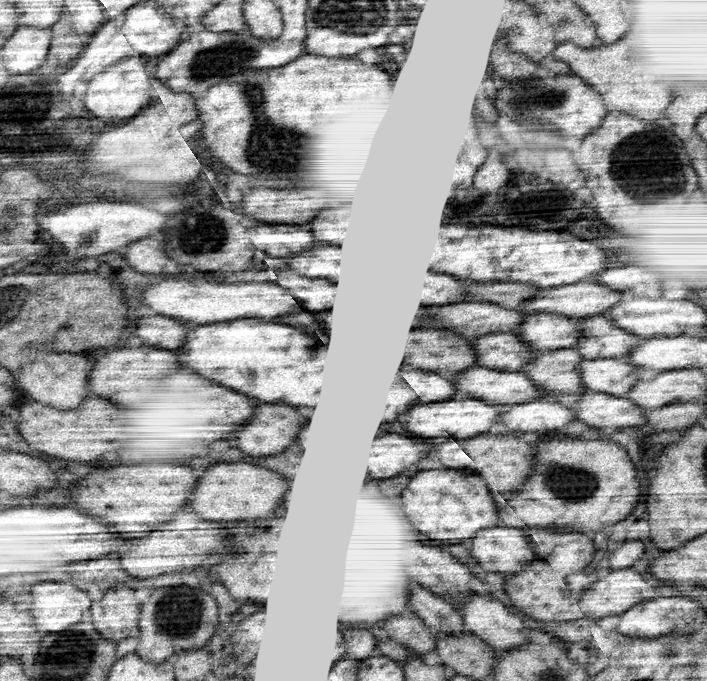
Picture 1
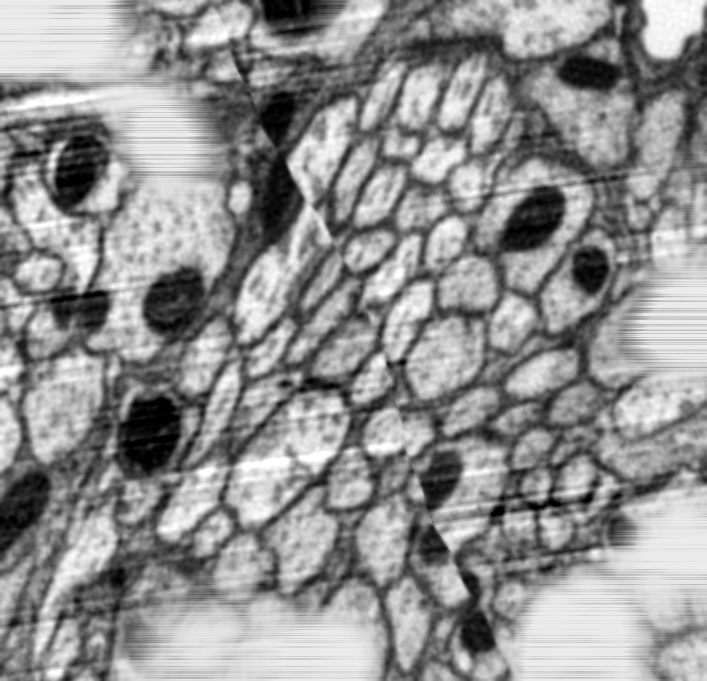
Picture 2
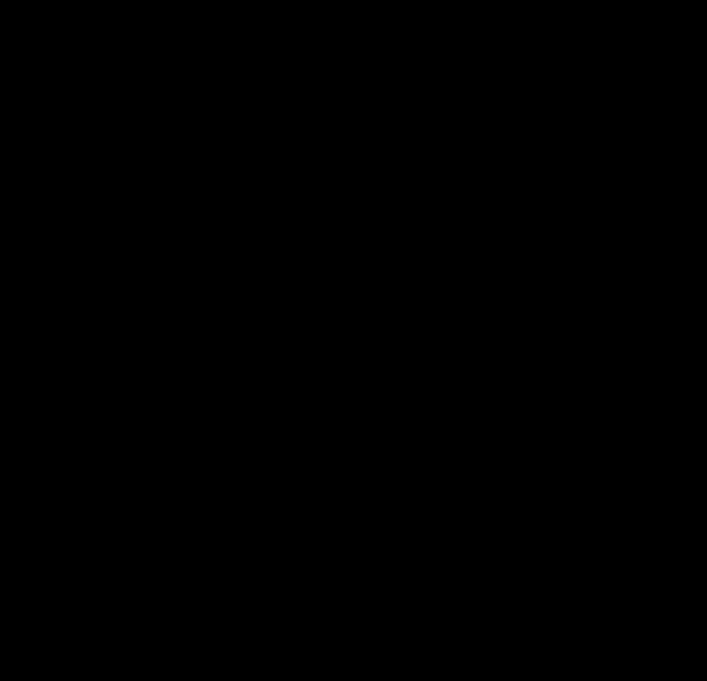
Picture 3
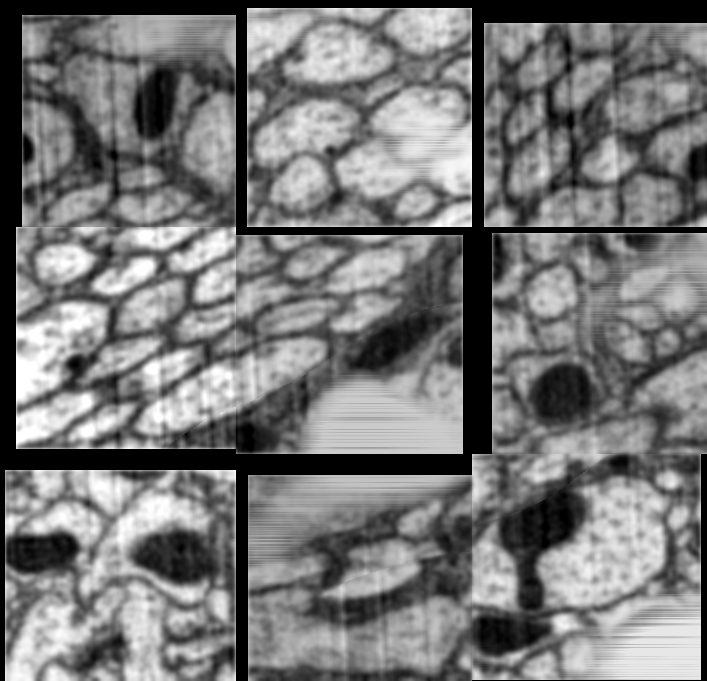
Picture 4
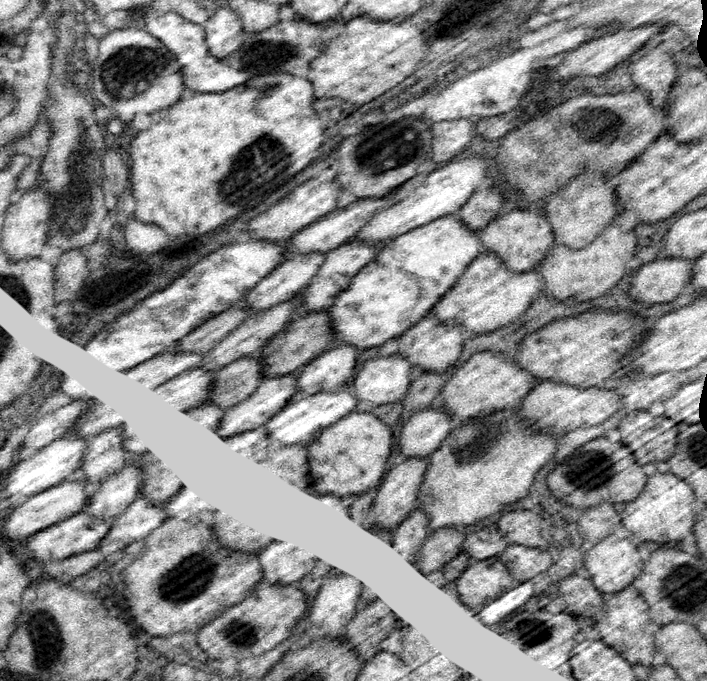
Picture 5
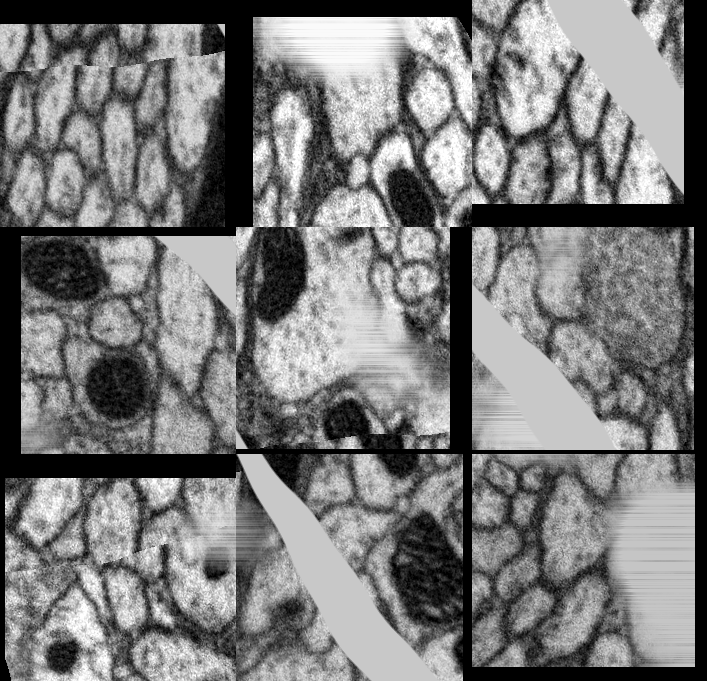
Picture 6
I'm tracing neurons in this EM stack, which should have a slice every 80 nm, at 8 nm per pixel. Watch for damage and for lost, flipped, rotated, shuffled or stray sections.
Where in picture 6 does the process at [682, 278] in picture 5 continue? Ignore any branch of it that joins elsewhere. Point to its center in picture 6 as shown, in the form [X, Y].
[477, 258]

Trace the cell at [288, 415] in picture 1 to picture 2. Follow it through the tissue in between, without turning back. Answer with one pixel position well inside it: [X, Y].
[349, 483]

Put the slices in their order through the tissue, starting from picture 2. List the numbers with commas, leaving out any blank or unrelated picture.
2, 5, 1, 4, 6

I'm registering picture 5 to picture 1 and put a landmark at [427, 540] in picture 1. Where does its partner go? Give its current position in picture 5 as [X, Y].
[376, 484]

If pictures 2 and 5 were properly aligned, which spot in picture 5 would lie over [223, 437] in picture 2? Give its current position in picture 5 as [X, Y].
[396, 211]

